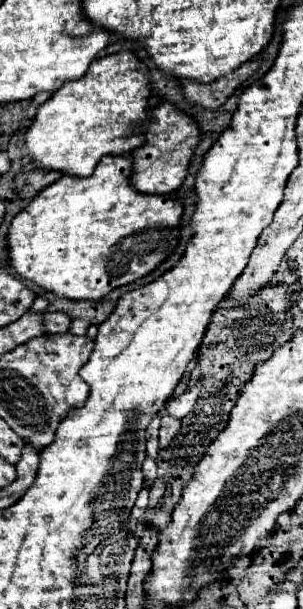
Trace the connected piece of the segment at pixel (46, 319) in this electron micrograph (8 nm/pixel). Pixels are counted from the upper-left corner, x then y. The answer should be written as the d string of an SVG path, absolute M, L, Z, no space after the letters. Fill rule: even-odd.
M44 312L42 326L46 334L64 334L70 328L70 318L64 312Z

